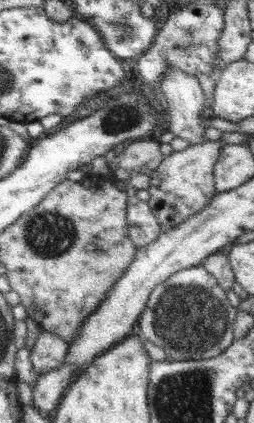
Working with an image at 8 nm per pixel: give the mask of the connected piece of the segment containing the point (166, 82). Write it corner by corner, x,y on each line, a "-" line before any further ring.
167,68
161,80
161,90
167,102
165,116
169,117
168,131
190,145
203,144
206,141
208,109
199,80
181,70

